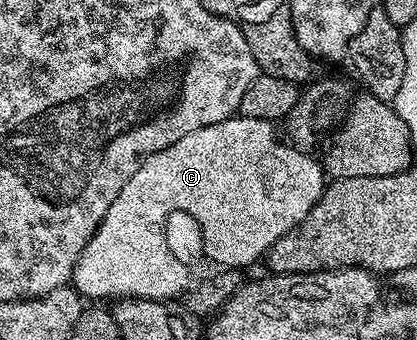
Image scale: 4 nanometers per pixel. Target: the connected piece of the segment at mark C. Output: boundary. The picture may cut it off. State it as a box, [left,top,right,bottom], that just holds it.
[73,116,325,302]

